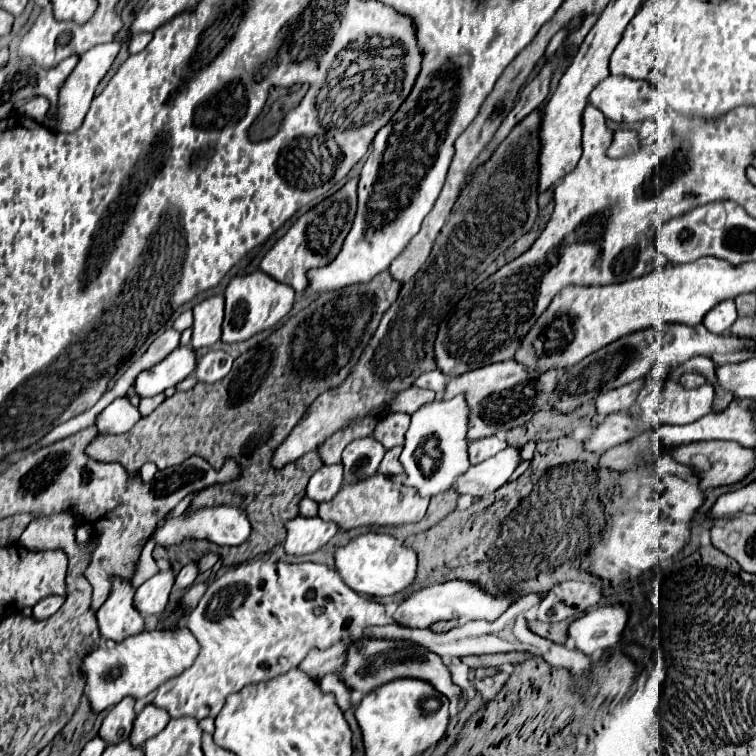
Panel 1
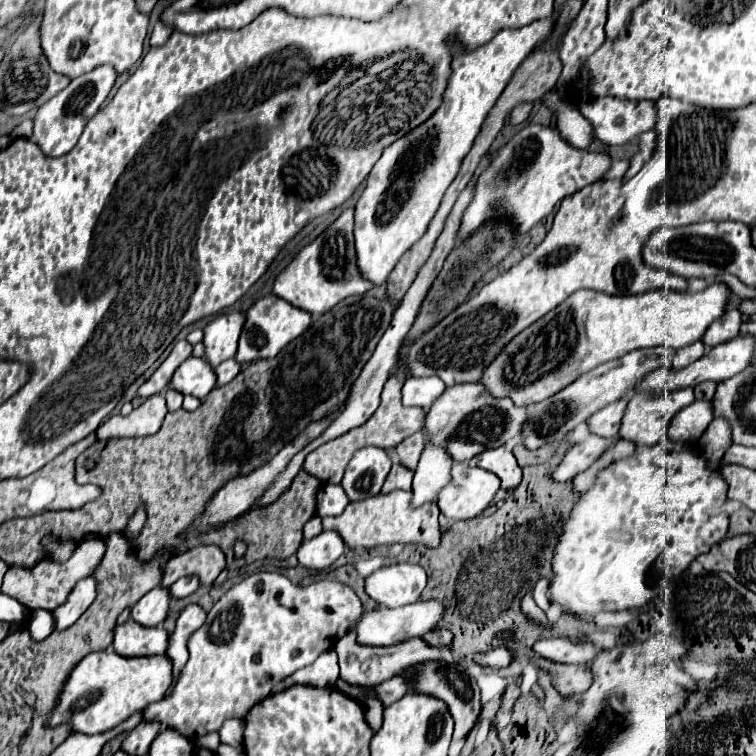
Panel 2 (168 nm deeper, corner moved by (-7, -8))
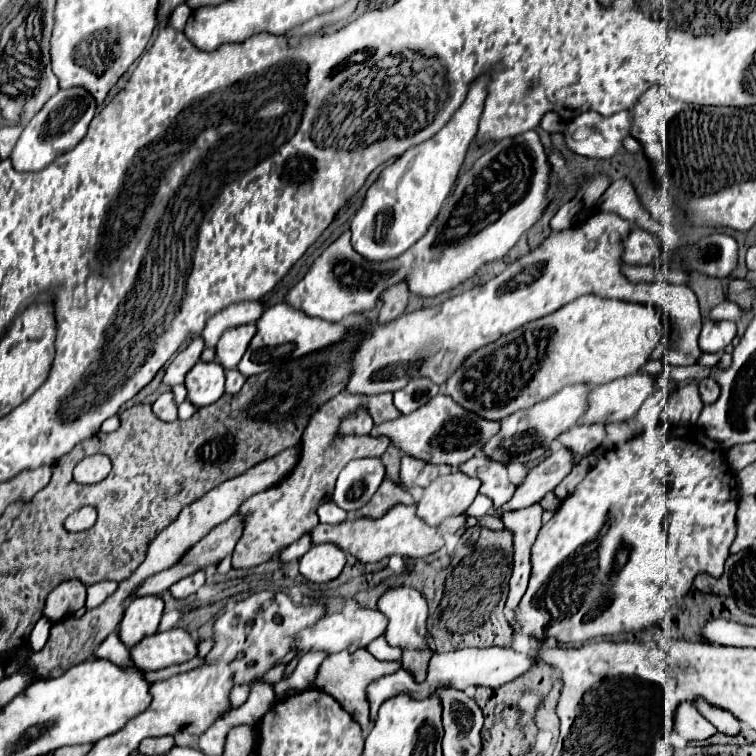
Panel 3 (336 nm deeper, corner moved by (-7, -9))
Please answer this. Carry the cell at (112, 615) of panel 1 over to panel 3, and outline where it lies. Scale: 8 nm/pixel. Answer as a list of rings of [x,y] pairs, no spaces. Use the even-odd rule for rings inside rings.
[[[171,628],[143,638],[131,648],[131,658],[141,670],[159,670],[197,656],[197,640],[185,628]]]

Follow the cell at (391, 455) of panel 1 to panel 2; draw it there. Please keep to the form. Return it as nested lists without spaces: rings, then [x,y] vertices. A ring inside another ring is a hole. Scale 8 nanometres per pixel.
[[[393,463],[391,467],[391,473],[387,475],[385,479],[385,485],[383,485],[383,493],[389,493],[389,491],[395,491],[395,489],[405,489],[409,491],[411,489],[411,481],[413,481],[413,471],[403,467],[401,463]]]

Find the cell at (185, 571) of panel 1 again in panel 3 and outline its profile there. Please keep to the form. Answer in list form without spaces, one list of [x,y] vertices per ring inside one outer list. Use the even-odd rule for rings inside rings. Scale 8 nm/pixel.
[[[199,570],[197,574],[175,582],[175,584],[169,588],[169,592],[171,592],[175,598],[187,598],[187,596],[195,594],[203,584],[205,584],[205,572]]]

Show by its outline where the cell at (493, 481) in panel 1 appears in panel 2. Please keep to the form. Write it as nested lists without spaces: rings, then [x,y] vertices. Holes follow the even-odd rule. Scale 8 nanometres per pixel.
[[[467,461],[455,463],[451,473],[453,479],[443,487],[437,501],[441,513],[451,519],[477,517],[501,489],[497,475],[479,467],[469,467]]]

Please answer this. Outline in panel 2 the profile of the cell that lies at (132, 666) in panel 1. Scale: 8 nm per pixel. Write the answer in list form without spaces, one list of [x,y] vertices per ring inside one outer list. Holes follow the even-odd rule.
[[[113,649],[91,653],[71,671],[59,705],[51,715],[51,727],[71,719],[73,729],[85,735],[109,731],[129,719],[135,711],[143,711],[147,705],[161,701],[171,687],[171,671],[173,663],[167,655],[123,659],[123,655],[117,655]]]

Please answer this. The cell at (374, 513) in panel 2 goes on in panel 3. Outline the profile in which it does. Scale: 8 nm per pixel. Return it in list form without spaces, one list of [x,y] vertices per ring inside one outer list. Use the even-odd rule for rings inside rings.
[[[397,504],[379,520],[349,516],[345,522],[341,522],[337,526],[319,524],[309,534],[311,534],[311,544],[335,544],[343,552],[353,554],[357,560],[367,564],[367,562],[379,562],[379,560],[393,556],[393,554],[399,554],[403,558],[429,556],[433,552],[437,552],[445,544],[445,540],[453,532],[457,532],[463,524],[465,524],[465,516],[455,516],[451,520],[443,520],[443,524],[439,524],[439,526],[429,526],[417,518],[415,504],[411,504],[411,506]]]

